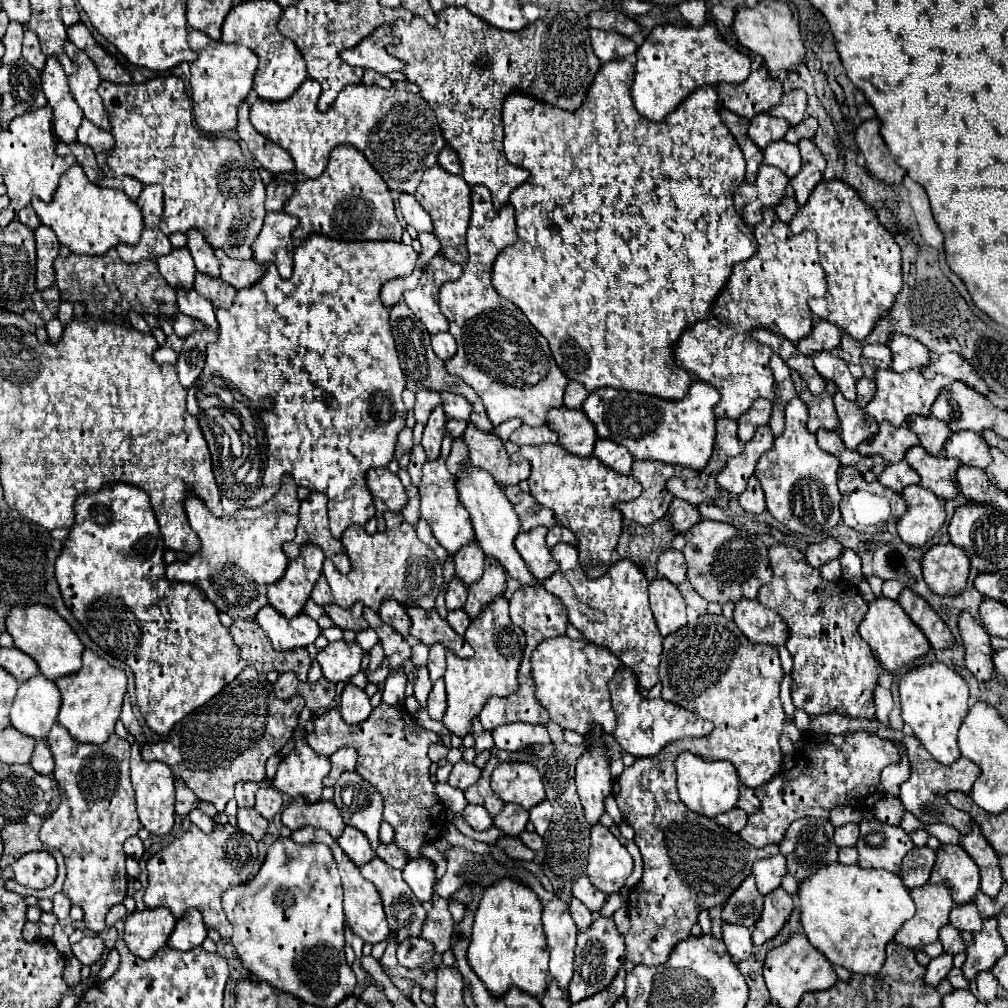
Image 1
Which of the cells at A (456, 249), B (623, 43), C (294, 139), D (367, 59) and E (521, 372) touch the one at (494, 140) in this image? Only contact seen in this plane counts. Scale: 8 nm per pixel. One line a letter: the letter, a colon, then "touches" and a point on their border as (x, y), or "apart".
A: touches (465, 180)
B: touches (592, 47)
C: touches (435, 116)
D: touches (390, 53)
E: touches (490, 196)

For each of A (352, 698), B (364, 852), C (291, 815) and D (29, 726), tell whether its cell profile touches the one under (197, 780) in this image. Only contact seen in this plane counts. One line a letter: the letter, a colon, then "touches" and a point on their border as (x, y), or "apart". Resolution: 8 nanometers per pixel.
A: apart
B: apart
C: apart
D: apart

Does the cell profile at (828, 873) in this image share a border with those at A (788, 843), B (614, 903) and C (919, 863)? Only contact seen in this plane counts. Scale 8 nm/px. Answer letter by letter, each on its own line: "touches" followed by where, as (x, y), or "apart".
A: touches (817, 871)
B: apart
C: touches (903, 882)

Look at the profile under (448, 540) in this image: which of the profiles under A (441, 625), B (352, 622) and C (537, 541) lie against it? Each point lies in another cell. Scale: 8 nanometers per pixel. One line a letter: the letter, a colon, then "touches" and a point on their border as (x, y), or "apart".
A: apart
B: apart
C: apart

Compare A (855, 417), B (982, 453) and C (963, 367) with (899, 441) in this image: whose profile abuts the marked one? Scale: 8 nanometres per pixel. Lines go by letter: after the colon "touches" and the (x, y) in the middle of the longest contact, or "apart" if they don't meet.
A: touches (870, 439)
B: apart
C: apart

